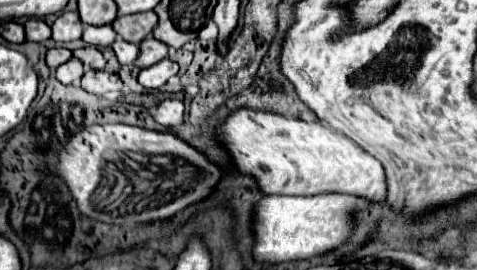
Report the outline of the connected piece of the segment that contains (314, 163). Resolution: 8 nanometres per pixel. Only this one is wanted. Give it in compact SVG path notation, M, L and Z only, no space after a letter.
M239 109L231 113L229 121L221 127L221 139L227 143L237 169L253 175L265 195L319 195L323 191L329 193L333 191L333 193L363 195L375 201L385 199L387 195L385 173L381 163L375 161L375 157L371 157L363 149L359 149L359 145L355 145L343 133L331 131L321 121L305 123L301 119L289 119L275 113Z

